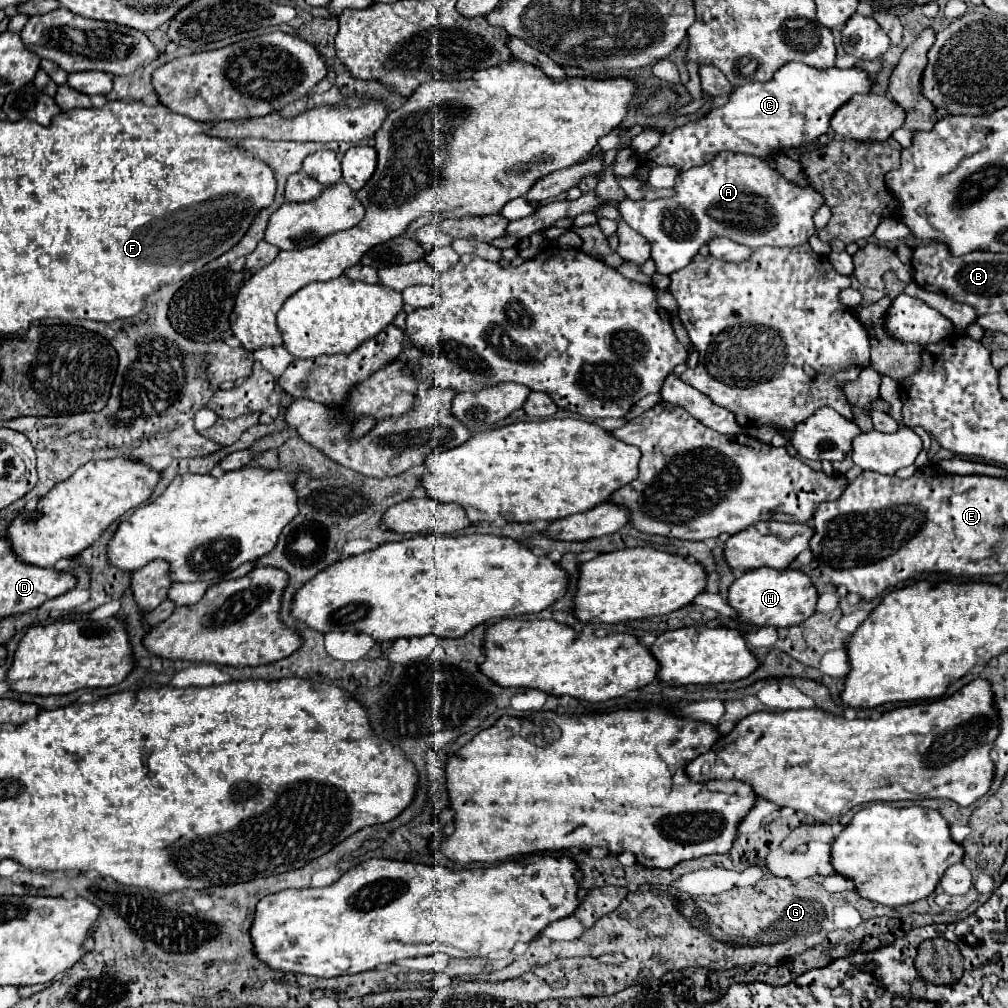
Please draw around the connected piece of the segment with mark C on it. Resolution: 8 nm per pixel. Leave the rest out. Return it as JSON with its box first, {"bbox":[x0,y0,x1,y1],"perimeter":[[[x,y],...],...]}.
{"bbox":[638,63,874,171],"perimeter":[[[786,63],[786,67],[778,69],[774,79],[766,83],[746,83],[736,87],[728,97],[728,103],[714,107],[708,117],[662,135],[660,145],[638,159],[648,167],[676,165],[682,171],[708,163],[720,151],[740,151],[768,159],[770,151],[784,151],[802,143],[816,141],[828,131],[830,119],[838,107],[846,105],[852,95],[870,95],[872,87],[874,81],[870,75],[858,67],[816,69],[804,63]]]}

